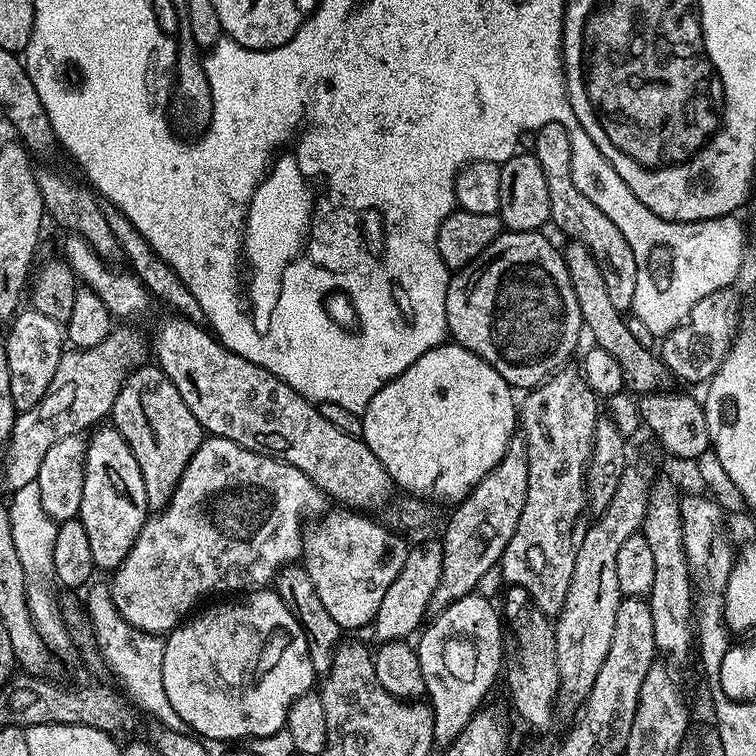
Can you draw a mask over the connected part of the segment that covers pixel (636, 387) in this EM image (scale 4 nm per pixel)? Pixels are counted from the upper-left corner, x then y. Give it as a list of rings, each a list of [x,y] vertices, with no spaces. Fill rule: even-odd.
[[[568,242],[568,245],[563,245],[562,255],[587,331],[592,331],[592,336],[596,339],[593,340],[595,347],[606,350],[606,354],[614,354],[618,358],[618,366],[622,366],[625,389],[633,394],[661,391],[667,385],[664,383],[670,380],[669,370],[653,349],[642,346],[637,339],[630,336],[625,317],[614,306],[610,306],[610,293],[606,290],[606,282],[602,278],[602,270],[594,254],[590,254],[585,244]]]

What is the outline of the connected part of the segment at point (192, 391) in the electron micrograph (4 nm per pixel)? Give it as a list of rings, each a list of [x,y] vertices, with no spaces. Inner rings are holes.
[[[171,318],[156,332],[156,341],[151,341],[150,348],[156,351],[155,363],[170,378],[174,390],[182,394],[182,402],[190,406],[190,414],[198,418],[208,436],[225,436],[251,452],[261,452],[263,456],[273,456],[276,460],[286,462],[302,474],[306,474],[324,493],[325,497],[337,500],[337,505],[348,510],[372,510],[376,508],[391,492],[394,492],[392,479],[388,471],[374,458],[374,450],[366,446],[363,438],[342,434],[338,426],[330,426],[322,418],[319,407],[299,396],[286,382],[282,382],[270,370],[242,358],[225,348],[211,331],[201,325],[183,318]]]

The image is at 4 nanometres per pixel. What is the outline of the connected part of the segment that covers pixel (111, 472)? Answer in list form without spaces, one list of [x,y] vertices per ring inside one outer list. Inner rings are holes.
[[[100,426],[96,432],[86,440],[84,449],[84,485],[82,486],[82,506],[80,507],[79,520],[86,526],[86,534],[90,537],[90,554],[94,554],[97,569],[114,570],[130,552],[130,546],[138,538],[145,520],[150,515],[146,486],[142,482],[142,470],[138,470],[138,462],[134,462],[134,454],[122,438],[122,434],[115,426]]]

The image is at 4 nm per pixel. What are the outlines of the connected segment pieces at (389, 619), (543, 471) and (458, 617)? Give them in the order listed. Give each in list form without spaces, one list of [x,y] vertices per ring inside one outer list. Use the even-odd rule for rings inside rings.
[[[439,539],[424,540],[421,544],[413,543],[409,547],[406,562],[402,562],[398,578],[390,582],[390,587],[386,589],[386,595],[378,606],[376,619],[370,625],[371,631],[376,631],[377,641],[403,640],[411,637],[411,632],[415,633],[425,623],[429,615],[430,598],[434,598],[434,590],[438,590],[438,578],[442,578],[443,553],[444,545]]]
[[[565,366],[559,372],[547,377],[544,383],[537,388],[531,389],[527,393],[525,400],[521,399],[518,404],[518,428],[522,433],[522,439],[528,451],[528,485],[526,486],[526,500],[522,506],[522,518],[518,518],[518,526],[514,526],[514,538],[506,546],[498,565],[498,572],[504,575],[504,580],[508,584],[521,584],[525,588],[527,599],[533,604],[537,604],[544,612],[545,616],[555,618],[560,615],[560,609],[566,602],[566,590],[570,590],[570,582],[574,578],[574,562],[578,559],[578,546],[582,546],[582,538],[586,534],[590,520],[589,517],[580,516],[586,512],[586,493],[584,491],[584,475],[588,473],[588,460],[592,456],[592,439],[594,438],[594,426],[598,419],[596,413],[597,393],[593,392],[584,377],[583,371],[579,367]]]
[[[480,595],[463,596],[446,606],[446,610],[435,613],[431,617],[432,625],[430,620],[419,633],[420,641],[414,644],[424,679],[424,690],[436,718],[436,744],[440,746],[451,745],[468,725],[470,718],[481,711],[492,683],[496,676],[498,680],[502,672],[502,616],[498,608],[496,612],[495,606]]]

